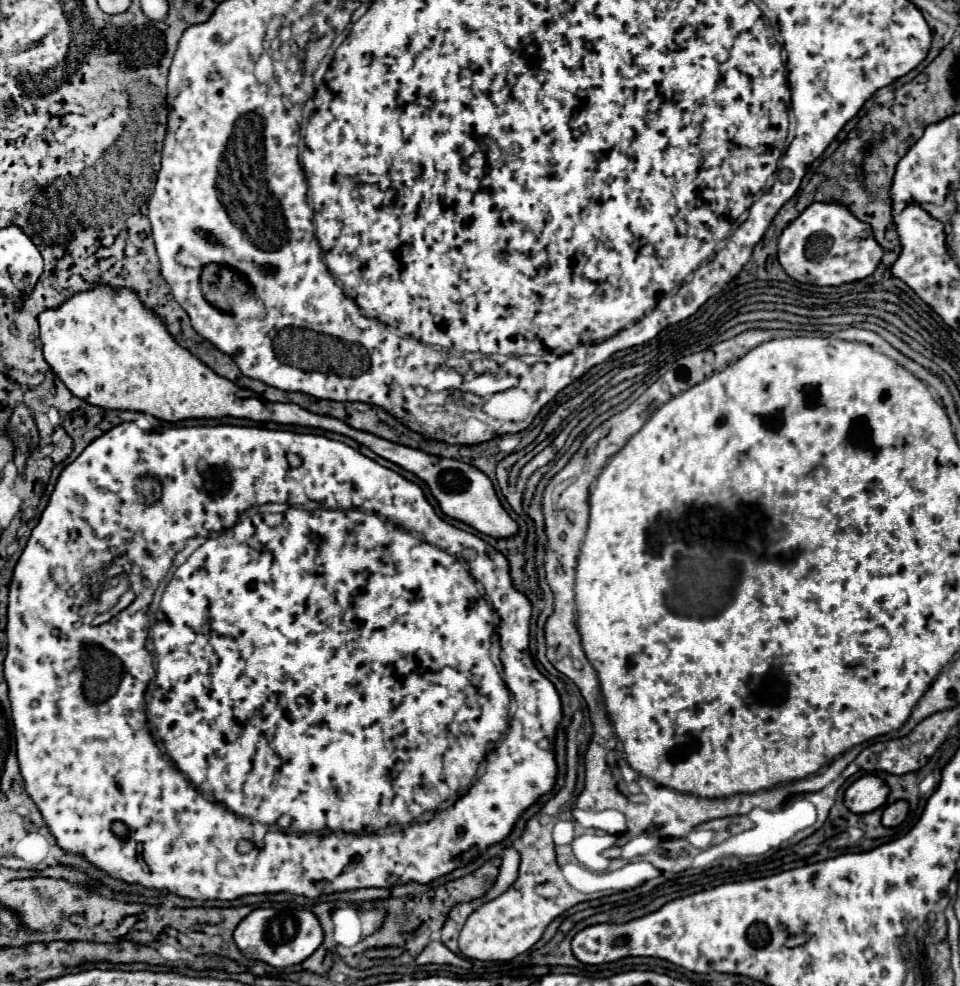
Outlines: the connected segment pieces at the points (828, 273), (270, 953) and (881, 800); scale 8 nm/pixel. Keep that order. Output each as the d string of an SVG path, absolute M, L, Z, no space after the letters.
M811 203L779 237L779 263L789 277L813 285L843 285L869 277L883 257L883 247L875 241L871 225L859 221L841 203Z
M255 909L237 925L233 939L245 957L269 963L273 967L289 967L303 963L323 943L323 929L317 917L309 911L281 913L275 909Z
M865 775L857 779L845 791L845 807L853 813L871 813L885 805L889 795L889 787L877 775Z

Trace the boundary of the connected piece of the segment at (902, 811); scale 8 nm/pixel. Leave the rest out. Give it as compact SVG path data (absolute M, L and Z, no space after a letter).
M895 801L891 803L885 811L883 811L883 825L885 827L897 827L909 811L909 803L907 801Z

